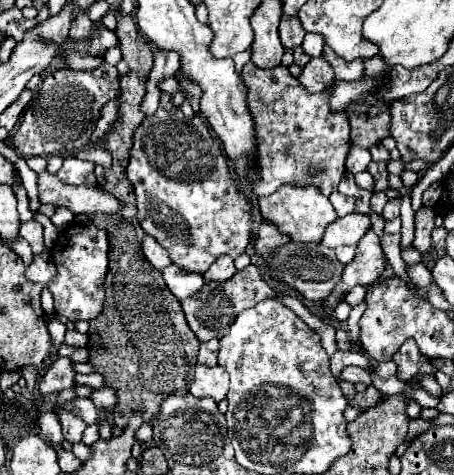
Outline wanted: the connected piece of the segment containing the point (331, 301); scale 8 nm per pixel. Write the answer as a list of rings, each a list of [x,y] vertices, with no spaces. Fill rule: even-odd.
[[[368,230],[366,236],[358,242],[358,250],[356,250],[356,258],[346,264],[344,272],[342,272],[342,282],[334,286],[334,290],[330,292],[330,296],[322,302],[322,308],[326,312],[324,320],[330,320],[336,306],[344,300],[344,296],[354,288],[354,286],[368,286],[372,282],[376,282],[376,278],[384,272],[386,260],[384,260],[384,252],[380,246],[380,238]]]

